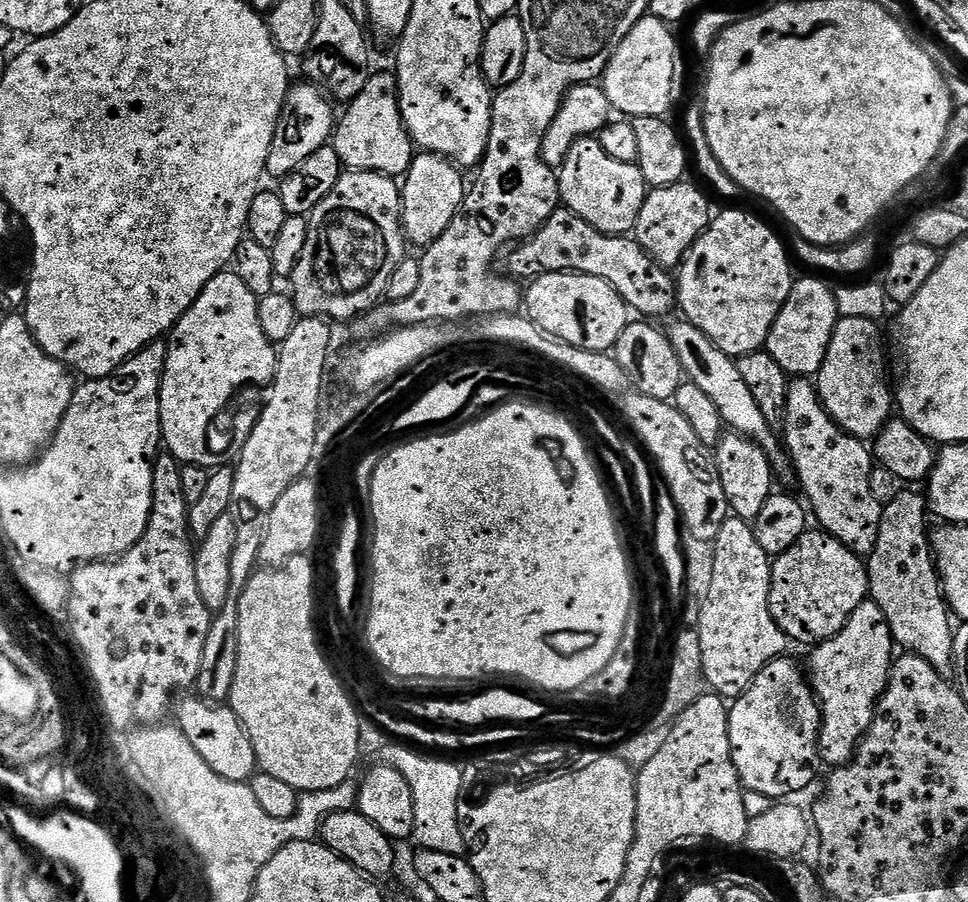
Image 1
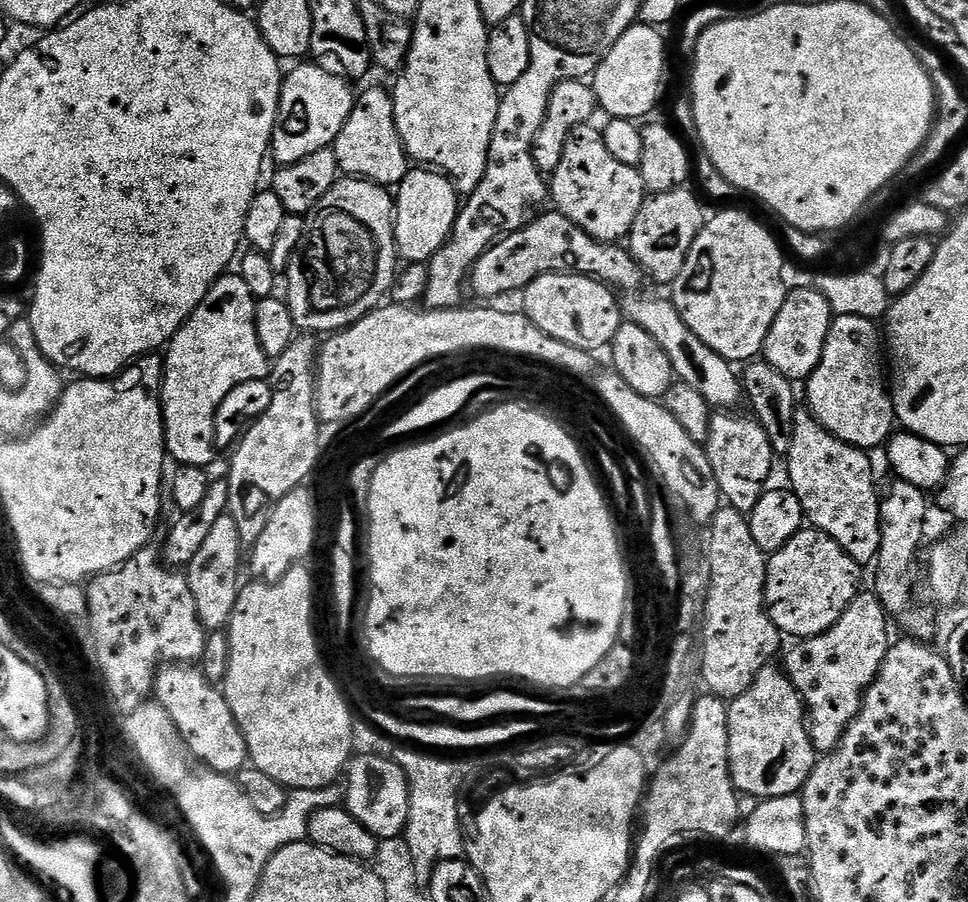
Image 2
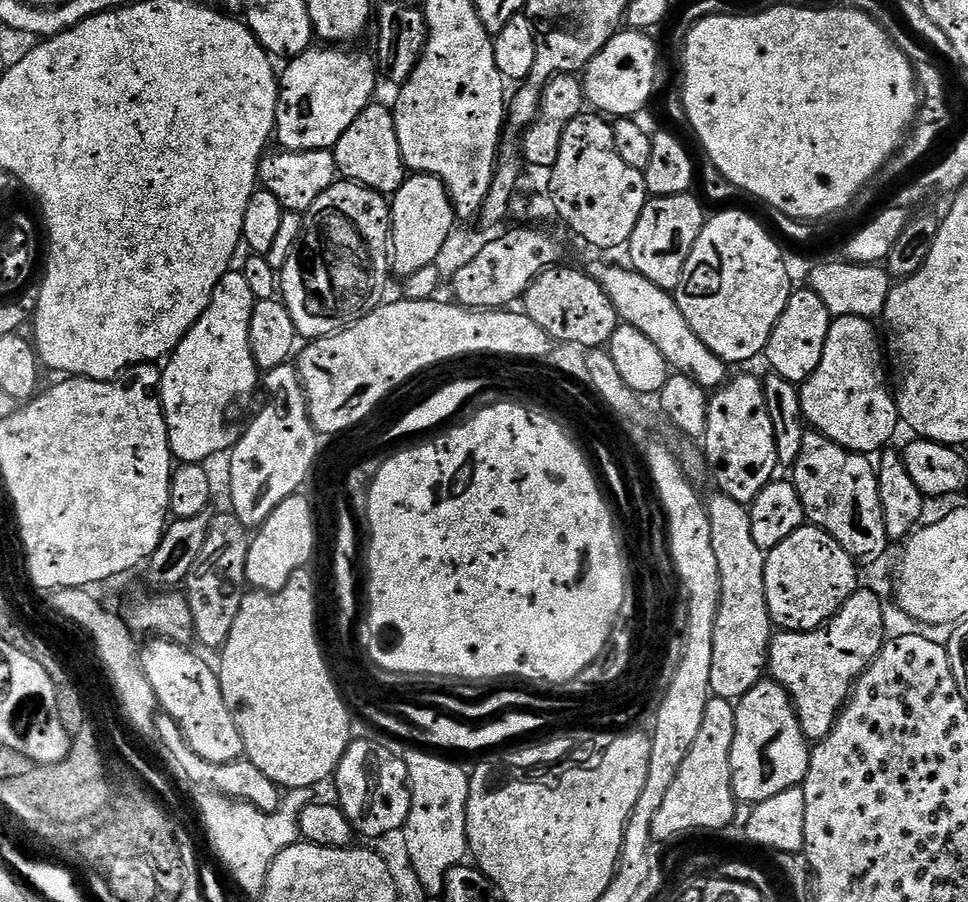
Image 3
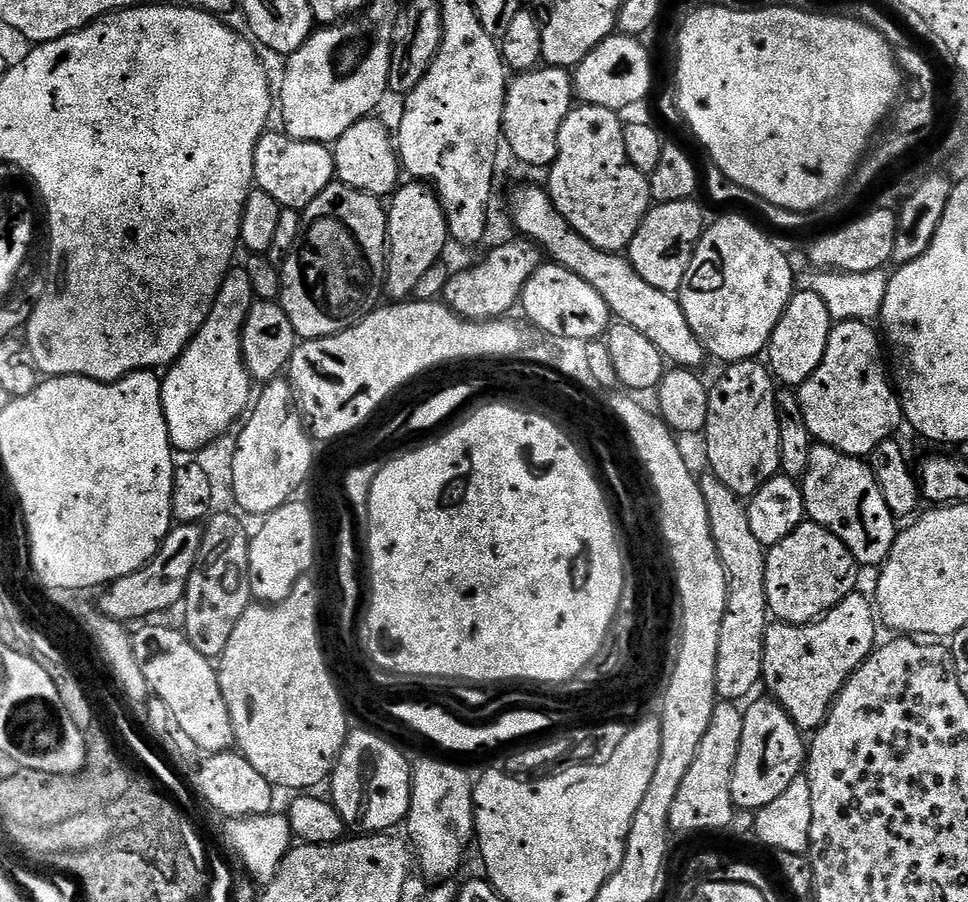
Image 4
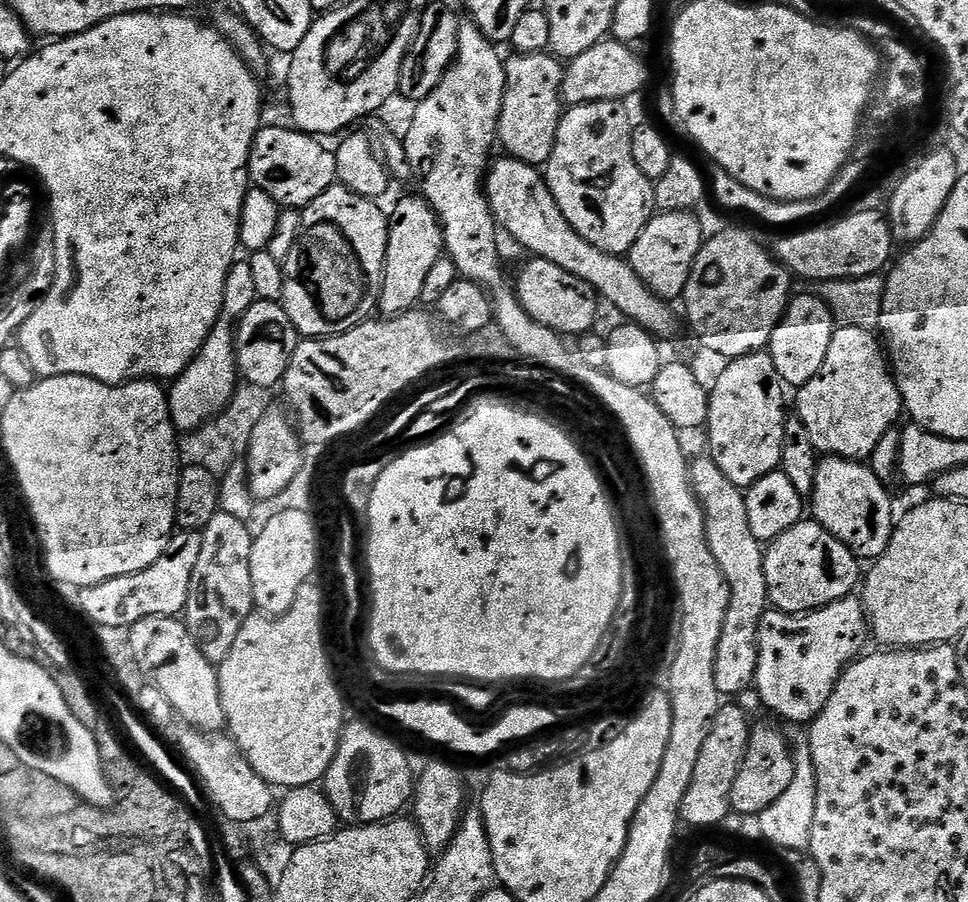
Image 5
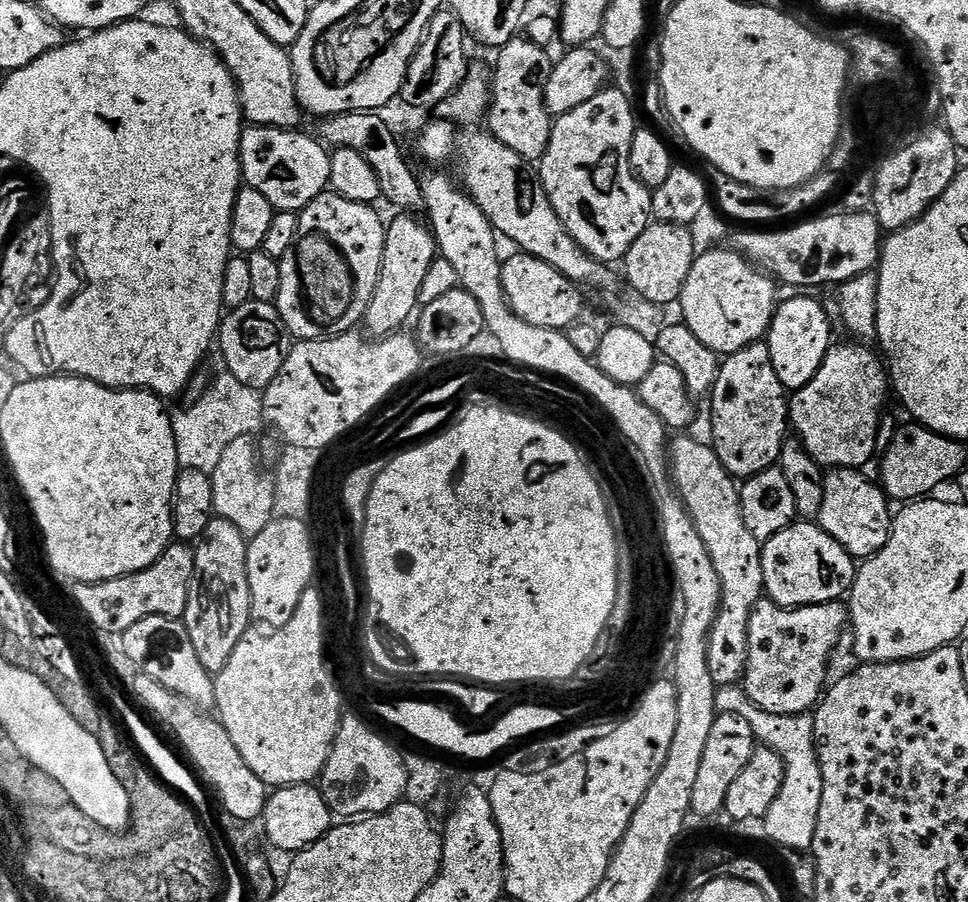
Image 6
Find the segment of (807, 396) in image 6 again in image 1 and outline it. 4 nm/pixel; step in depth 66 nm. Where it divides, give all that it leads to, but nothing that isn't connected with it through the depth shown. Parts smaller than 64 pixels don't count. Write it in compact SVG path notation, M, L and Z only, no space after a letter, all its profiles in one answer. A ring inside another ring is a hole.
M866 318L837 320L826 358L814 377L816 393L833 423L849 436L865 442L880 435L894 412L894 392L891 387L888 389L880 327L877 321Z

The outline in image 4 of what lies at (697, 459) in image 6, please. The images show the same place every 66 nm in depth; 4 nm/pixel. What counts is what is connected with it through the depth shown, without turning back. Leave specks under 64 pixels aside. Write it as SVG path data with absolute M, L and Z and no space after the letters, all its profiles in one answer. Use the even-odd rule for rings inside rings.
M701 475L699 482L702 498L706 498L706 514L710 514L714 546L728 575L728 613L722 618L722 638L718 638L716 694L724 702L744 702L753 695L751 692L756 684L758 688L764 674L764 631L770 623L766 598L766 550L750 530L745 501L714 475Z

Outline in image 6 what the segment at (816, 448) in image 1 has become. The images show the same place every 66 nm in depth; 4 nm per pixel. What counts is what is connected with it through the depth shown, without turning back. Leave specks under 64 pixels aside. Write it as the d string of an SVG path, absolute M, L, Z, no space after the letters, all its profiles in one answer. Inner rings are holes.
M833 468L825 475L826 495L818 517L820 527L841 544L854 558L867 558L878 554L888 541L894 519L890 501L883 487L875 479L867 480L863 471L854 468Z

